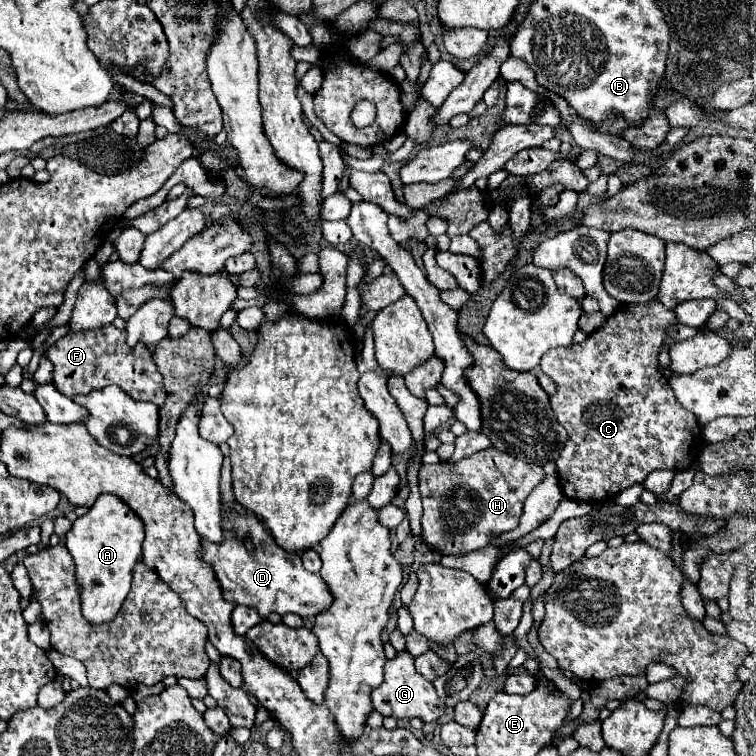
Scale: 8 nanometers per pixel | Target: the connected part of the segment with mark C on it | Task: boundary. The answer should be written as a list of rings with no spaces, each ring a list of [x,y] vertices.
[[[651,299],[649,303],[625,303],[619,307],[619,311],[615,311],[615,315],[607,317],[607,321],[601,325],[601,329],[593,331],[585,341],[583,345],[571,345],[571,347],[559,347],[559,349],[551,349],[547,351],[547,355],[543,355],[541,359],[541,369],[545,375],[549,375],[555,385],[557,385],[557,393],[551,397],[551,409],[557,417],[557,421],[565,427],[569,439],[557,459],[557,477],[559,477],[559,485],[561,485],[561,491],[563,495],[567,495],[569,499],[577,499],[577,501],[587,501],[587,503],[599,503],[601,499],[613,499],[613,495],[621,493],[623,489],[631,487],[633,483],[641,483],[651,471],[655,469],[673,469],[673,471],[683,471],[683,469],[689,469],[691,463],[699,457],[699,453],[703,451],[705,447],[705,439],[703,439],[703,433],[701,433],[701,425],[697,423],[695,415],[691,415],[677,399],[675,399],[675,393],[671,391],[669,387],[669,381],[661,375],[659,371],[659,353],[661,353],[661,347],[665,345],[667,341],[667,331],[671,327],[679,325],[677,317],[675,317],[675,311],[669,311],[667,307],[663,307],[661,301],[657,299]]]

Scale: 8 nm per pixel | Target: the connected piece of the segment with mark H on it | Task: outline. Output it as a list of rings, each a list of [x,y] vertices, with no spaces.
[[[493,447],[457,463],[421,465],[419,489],[423,499],[421,537],[439,555],[467,555],[489,547],[499,535],[513,531],[523,513],[523,501],[543,479],[543,467],[515,459]]]

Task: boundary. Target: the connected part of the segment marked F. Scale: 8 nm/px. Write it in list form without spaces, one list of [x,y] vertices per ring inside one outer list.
[[[113,323],[103,325],[91,331],[67,333],[53,347],[47,349],[47,357],[53,363],[53,383],[55,387],[67,395],[87,395],[95,389],[103,389],[107,385],[119,385],[127,395],[137,401],[151,401],[155,405],[165,403],[165,389],[163,389],[163,375],[157,371],[151,351],[145,343],[137,343],[129,347],[125,341],[125,329],[117,329]]]

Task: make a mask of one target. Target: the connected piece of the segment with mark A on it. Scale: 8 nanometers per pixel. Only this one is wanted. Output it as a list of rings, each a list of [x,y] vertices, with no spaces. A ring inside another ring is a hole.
[[[111,493],[97,497],[89,513],[77,517],[69,533],[65,535],[65,545],[75,561],[75,581],[81,591],[81,613],[89,623],[111,623],[119,613],[131,581],[133,567],[143,559],[141,543],[145,539],[143,521],[123,499]]]

